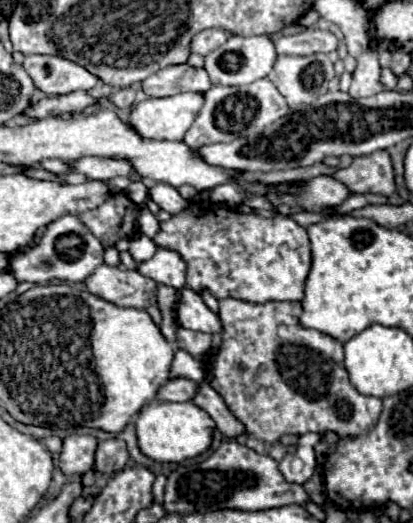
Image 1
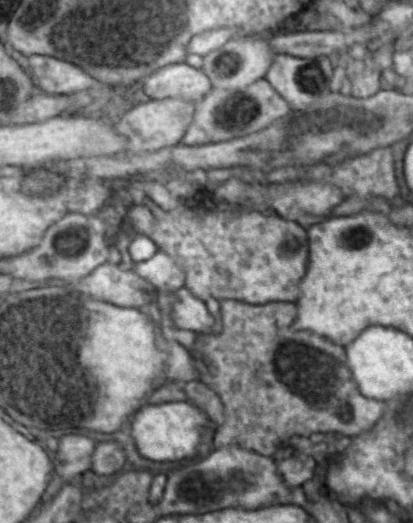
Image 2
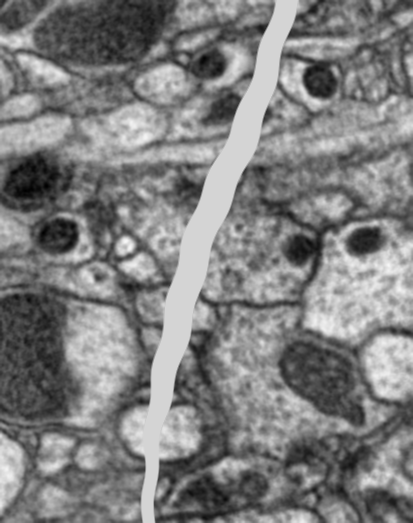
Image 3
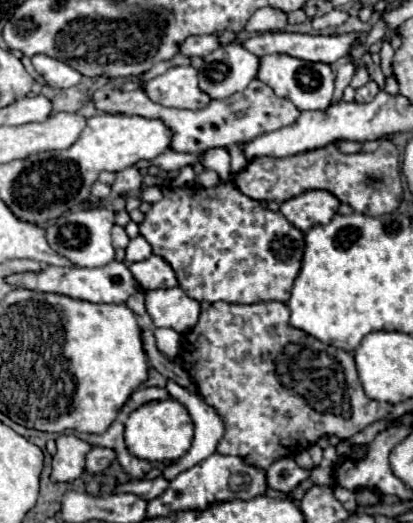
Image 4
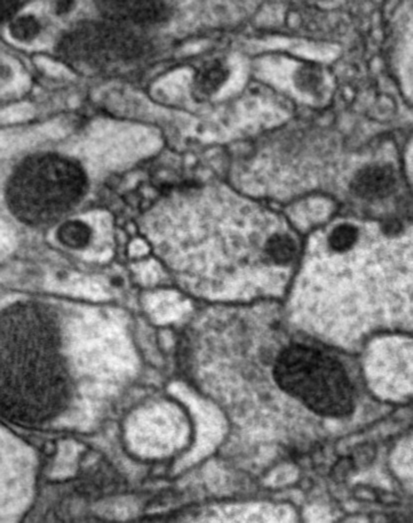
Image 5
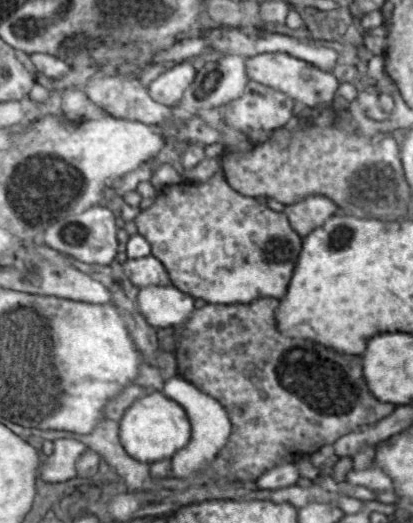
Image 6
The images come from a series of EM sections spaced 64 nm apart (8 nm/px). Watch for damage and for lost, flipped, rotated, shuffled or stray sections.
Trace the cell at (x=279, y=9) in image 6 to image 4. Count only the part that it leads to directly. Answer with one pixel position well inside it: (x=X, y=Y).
(x=266, y=20)

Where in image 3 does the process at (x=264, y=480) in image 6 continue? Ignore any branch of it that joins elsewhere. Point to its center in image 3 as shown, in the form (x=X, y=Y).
(x=303, y=477)

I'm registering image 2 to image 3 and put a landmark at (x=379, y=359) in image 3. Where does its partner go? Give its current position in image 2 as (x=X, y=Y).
(x=370, y=357)

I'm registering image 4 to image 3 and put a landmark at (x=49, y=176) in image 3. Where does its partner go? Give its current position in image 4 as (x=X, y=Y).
(x=62, y=179)

